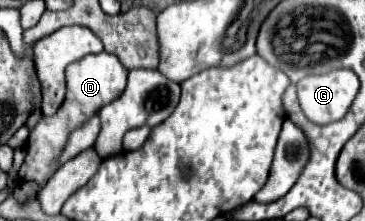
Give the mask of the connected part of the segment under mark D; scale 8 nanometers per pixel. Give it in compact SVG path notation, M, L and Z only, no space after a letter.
M103 51L97 55L83 57L81 61L75 61L73 65L69 65L65 75L67 75L67 97L55 115L51 115L51 117L43 115L37 121L37 125L31 129L27 145L25 145L25 151L27 151L25 161L19 169L19 181L41 183L53 171L55 157L61 153L69 133L73 129L77 129L83 121L87 121L93 113L97 113L103 105L111 103L113 99L117 99L123 93L123 89L127 85L129 69L125 69L121 65L117 55Z

